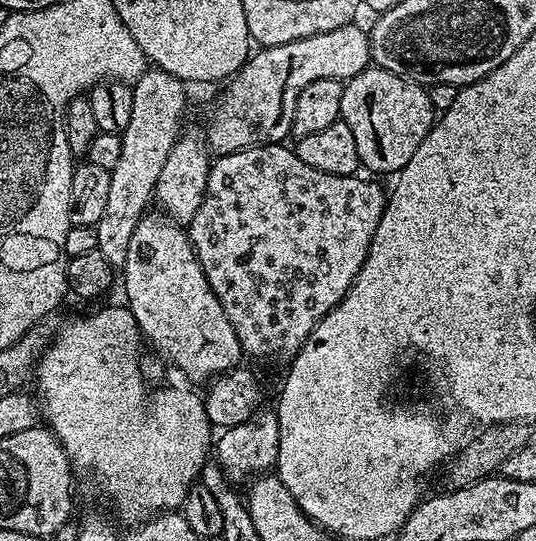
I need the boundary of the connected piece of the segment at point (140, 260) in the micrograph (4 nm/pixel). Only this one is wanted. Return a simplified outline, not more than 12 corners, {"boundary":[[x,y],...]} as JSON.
{"boundary":[[145,214],[122,268],[141,336],[186,378],[241,366],[187,230]]}

